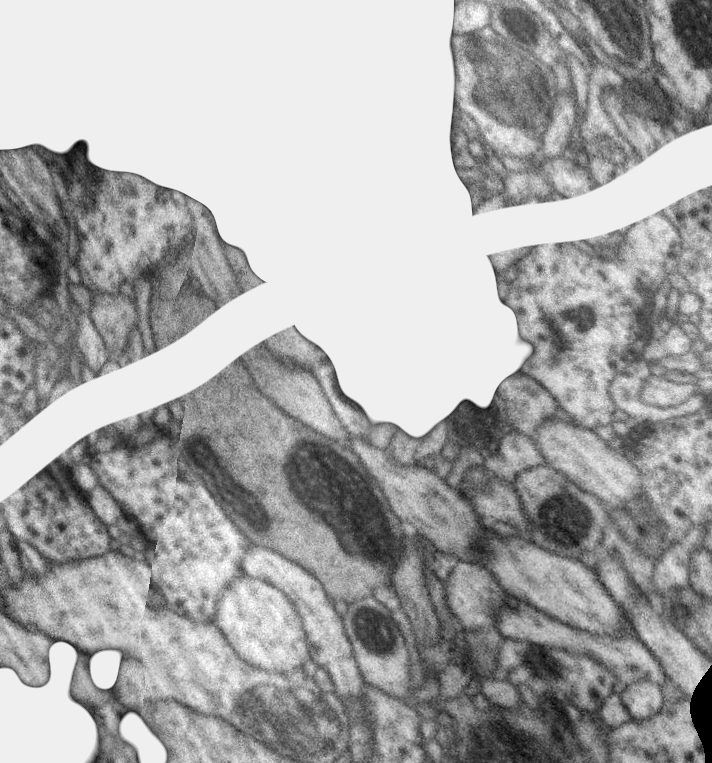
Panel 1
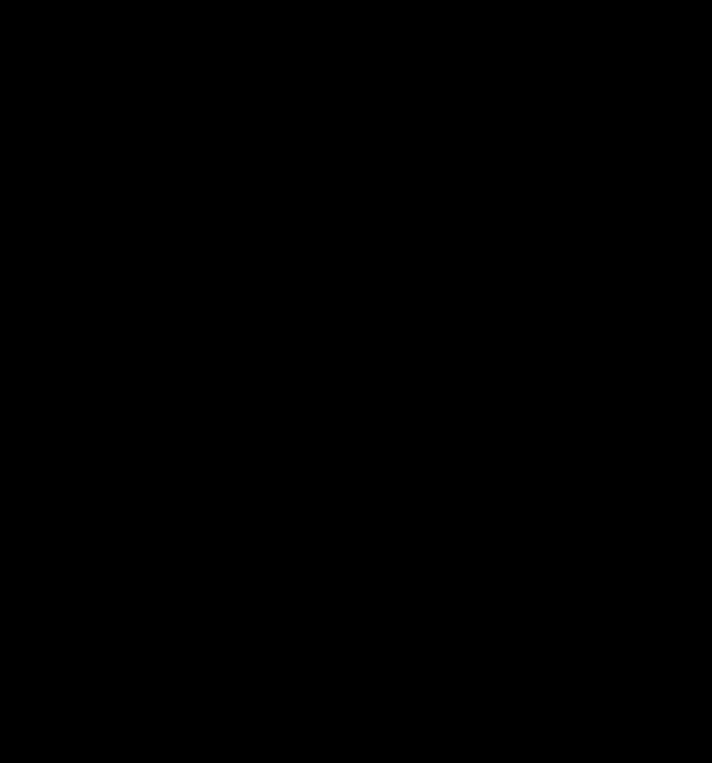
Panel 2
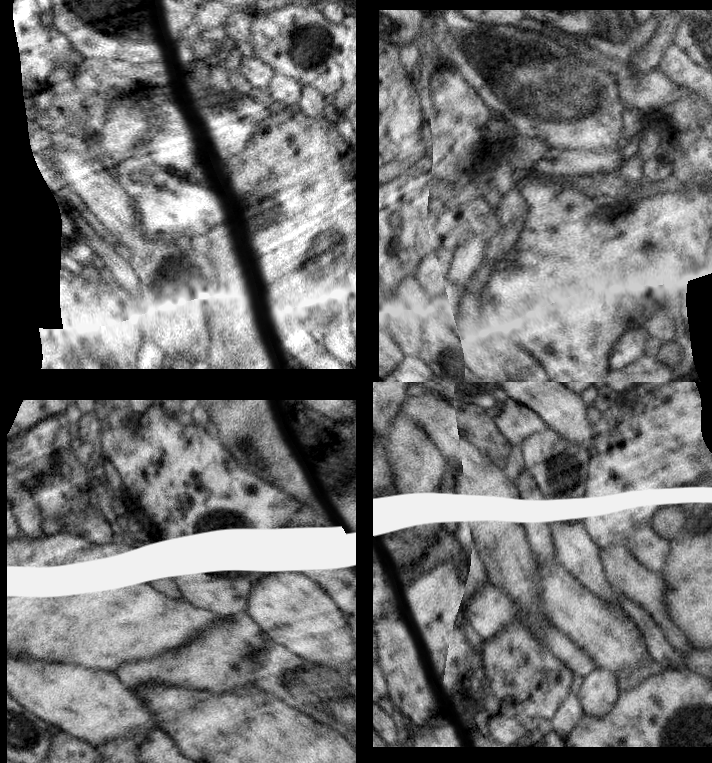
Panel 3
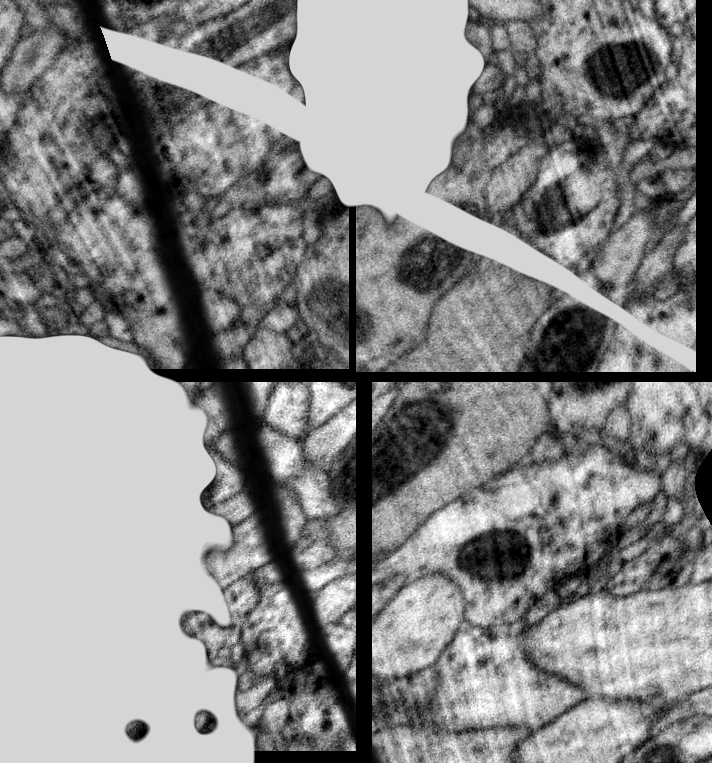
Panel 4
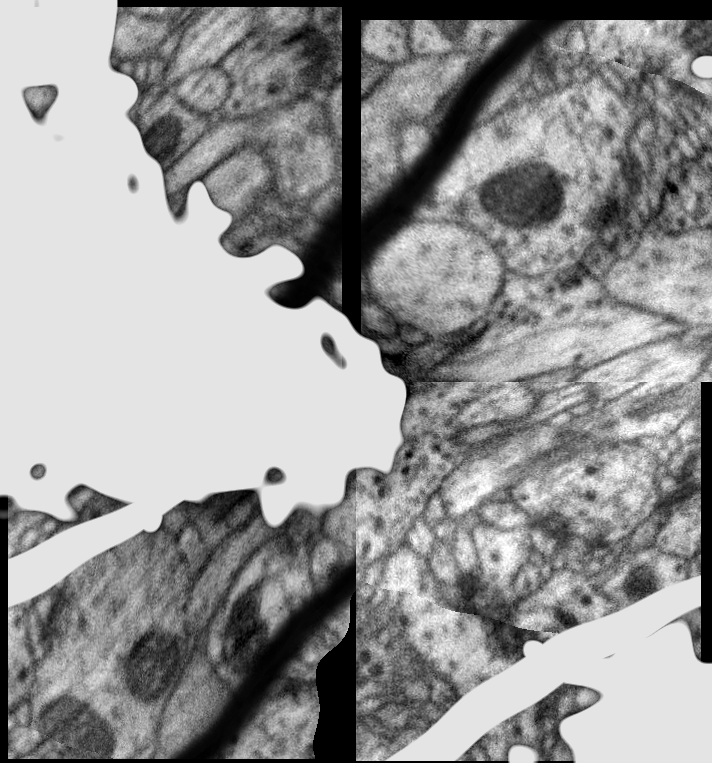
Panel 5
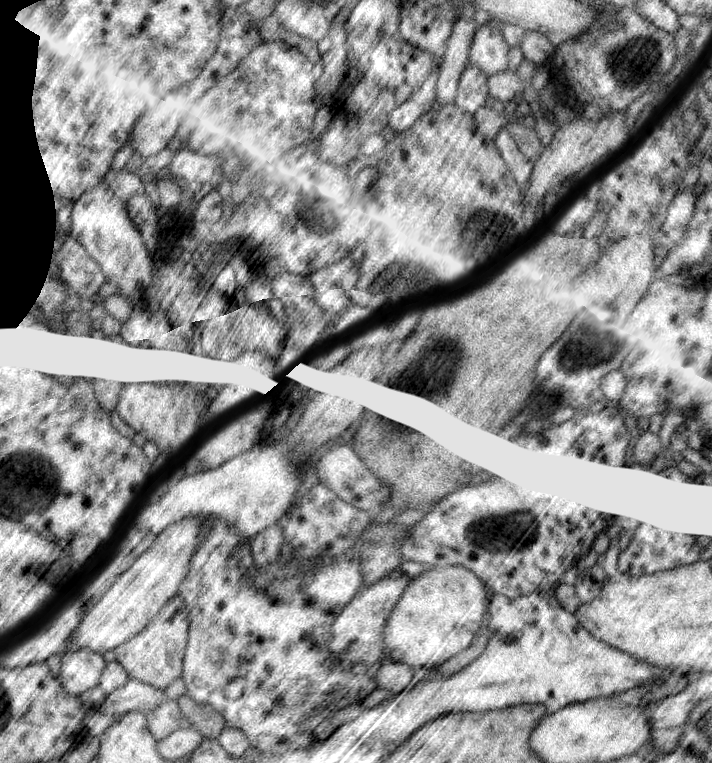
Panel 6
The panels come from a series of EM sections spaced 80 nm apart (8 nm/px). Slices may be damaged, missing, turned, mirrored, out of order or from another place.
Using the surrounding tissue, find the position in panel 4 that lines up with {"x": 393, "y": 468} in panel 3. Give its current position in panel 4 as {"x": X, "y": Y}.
{"x": 300, "y": 540}

